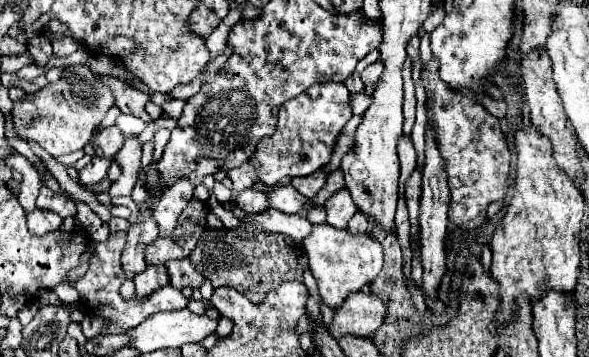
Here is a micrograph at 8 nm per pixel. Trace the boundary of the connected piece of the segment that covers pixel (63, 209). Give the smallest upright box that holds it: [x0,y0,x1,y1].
[37,186,77,218]

